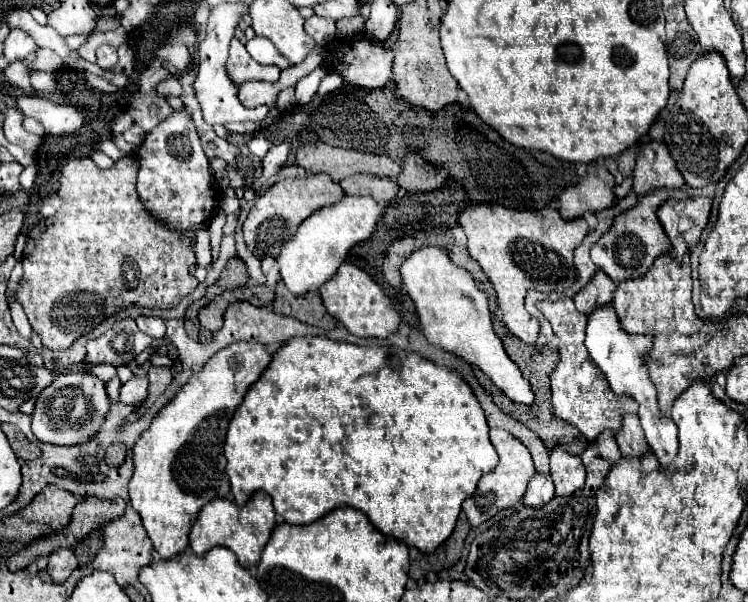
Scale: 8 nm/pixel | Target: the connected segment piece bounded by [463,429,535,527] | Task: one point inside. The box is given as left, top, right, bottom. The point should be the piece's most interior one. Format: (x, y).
(506, 484)

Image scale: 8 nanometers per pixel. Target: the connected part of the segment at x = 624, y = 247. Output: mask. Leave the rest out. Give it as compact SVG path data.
M673 189L649 191L637 201L637 205L615 215L609 231L603 233L601 239L591 247L593 263L599 269L603 269L615 283L621 283L623 279L629 279L629 277L641 277L657 259L657 255L671 251L671 243L663 231L663 225L657 219L657 207L671 197L675 199Z

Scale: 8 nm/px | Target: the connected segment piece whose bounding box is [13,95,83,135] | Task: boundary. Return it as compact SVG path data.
M19 95L13 99L17 107L23 111L23 115L39 119L49 135L71 133L83 125L83 115L69 105L57 105L49 99L33 95Z

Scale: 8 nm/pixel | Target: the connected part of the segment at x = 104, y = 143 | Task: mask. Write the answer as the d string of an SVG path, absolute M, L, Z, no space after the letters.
M112 139L102 140L97 147L99 150L103 151L105 155L109 155L113 161L117 161L117 159L123 157L123 153L115 147L115 143Z

